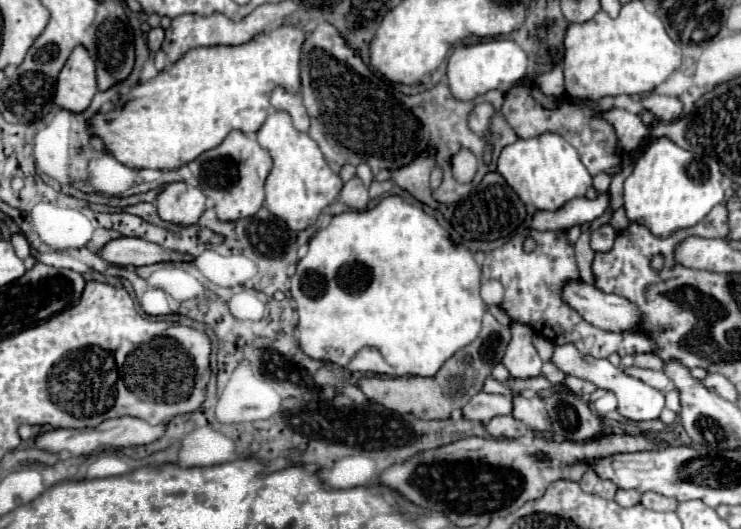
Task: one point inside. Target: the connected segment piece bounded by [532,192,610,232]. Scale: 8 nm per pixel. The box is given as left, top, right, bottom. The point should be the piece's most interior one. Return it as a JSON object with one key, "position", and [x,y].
{"position":[580,210]}

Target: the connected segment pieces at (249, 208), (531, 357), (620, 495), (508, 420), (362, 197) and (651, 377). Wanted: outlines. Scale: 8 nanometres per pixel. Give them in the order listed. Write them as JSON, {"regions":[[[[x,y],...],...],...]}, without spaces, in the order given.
{"regions":[[[[232,130],[220,146],[188,162],[188,168],[192,176],[198,180],[202,192],[214,200],[218,218],[228,222],[228,220],[240,220],[240,218],[254,216],[262,208],[264,182],[266,182],[266,176],[270,174],[272,158],[264,148],[260,148],[256,138],[244,132]]],[[[512,322],[512,338],[502,358],[514,378],[532,378],[542,374],[542,360],[532,344],[532,330],[526,324]]],[[[616,490],[616,496],[614,496],[614,502],[620,504],[622,508],[628,508],[628,506],[636,506],[640,504],[640,492],[638,490]]],[[[496,416],[484,428],[494,438],[512,438],[514,426],[524,426],[524,424],[520,420],[516,420],[514,416]]],[[[354,176],[352,180],[348,180],[342,190],[340,190],[340,200],[344,204],[348,204],[352,210],[366,210],[368,206],[368,188],[360,182],[358,176]]],[[[636,366],[626,368],[626,372],[628,372],[630,376],[636,376],[638,380],[646,382],[648,386],[652,386],[652,388],[656,388],[656,390],[662,390],[662,392],[664,392],[666,388],[670,388],[670,380],[668,380],[668,376],[666,376],[664,372],[644,370],[644,368],[636,368]]]]}

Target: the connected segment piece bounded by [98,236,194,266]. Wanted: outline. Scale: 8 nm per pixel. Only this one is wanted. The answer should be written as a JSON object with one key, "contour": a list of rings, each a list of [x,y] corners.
{"contour":[[[116,238],[108,242],[100,252],[100,258],[104,258],[110,264],[118,266],[146,266],[146,264],[156,264],[156,262],[166,262],[166,260],[194,260],[188,254],[174,254],[166,256],[158,244],[146,242],[142,238]]]}

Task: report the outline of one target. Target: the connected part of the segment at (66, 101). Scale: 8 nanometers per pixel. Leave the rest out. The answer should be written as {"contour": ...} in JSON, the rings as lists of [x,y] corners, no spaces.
{"contour":[[[76,46],[58,76],[54,102],[64,110],[84,112],[96,92],[96,64],[84,46]]]}

